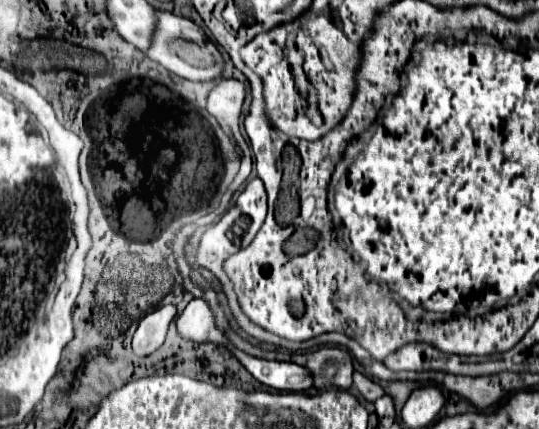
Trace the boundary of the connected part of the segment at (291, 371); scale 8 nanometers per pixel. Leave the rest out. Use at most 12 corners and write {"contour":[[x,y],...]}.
{"contour":[[235,349],[243,367],[263,385],[279,391],[307,391],[307,367],[267,361]]}

